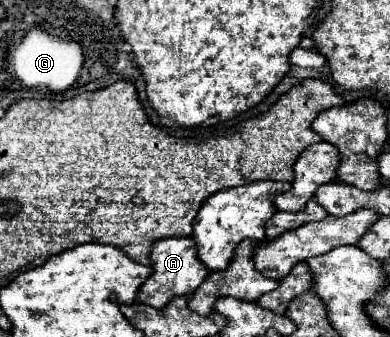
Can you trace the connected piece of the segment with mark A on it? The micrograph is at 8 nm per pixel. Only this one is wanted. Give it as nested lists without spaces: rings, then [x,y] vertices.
[[[164,238],[152,246],[152,276],[140,288],[138,302],[152,308],[164,308],[176,296],[192,296],[196,288],[206,280],[210,270],[198,260],[198,246],[192,238]]]

